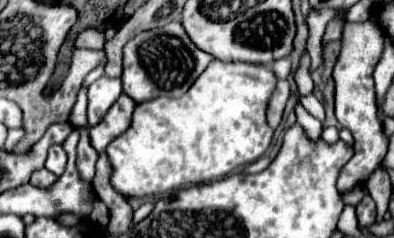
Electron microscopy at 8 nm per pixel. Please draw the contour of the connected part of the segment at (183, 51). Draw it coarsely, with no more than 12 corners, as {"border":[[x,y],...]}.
{"border":[[179,21],[123,49],[123,91],[181,97],[213,57]]}

